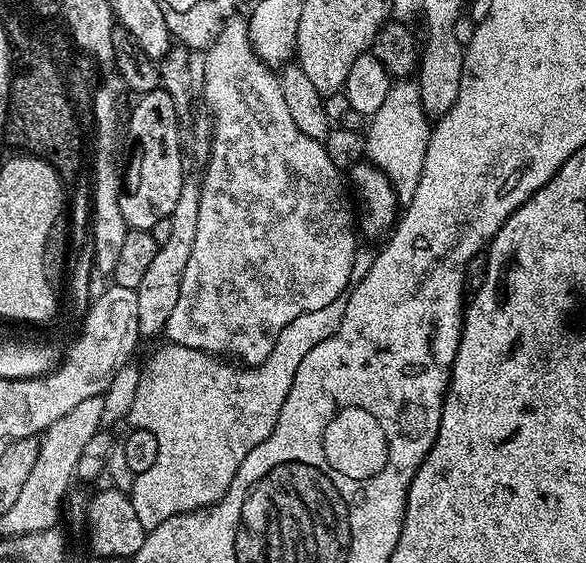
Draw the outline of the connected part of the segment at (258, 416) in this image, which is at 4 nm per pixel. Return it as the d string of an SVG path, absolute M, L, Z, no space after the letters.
M343 295L335 298L331 306L323 306L323 310L299 314L299 318L295 318L295 322L291 322L283 334L279 334L275 350L267 354L262 364L238 366L203 350L195 350L193 356L193 350L187 346L168 342L162 343L162 348L143 364L139 390L135 390L135 402L131 402L127 420L133 428L149 430L154 435L154 441L158 444L158 458L149 470L135 476L133 486L127 493L145 529L159 526L175 514L210 508L225 497L239 466L243 466L243 458L247 458L247 454L251 454L251 450L255 450L255 446L259 446L259 442L263 442L271 430L275 430L279 410L283 410L283 402L287 402L287 390L291 390L291 382L295 382L295 370L299 370L303 358L307 358L307 353L314 346L319 346L319 342L331 338L335 330L339 330L339 322L343 322L343 310L347 310L348 301L348 295Z

